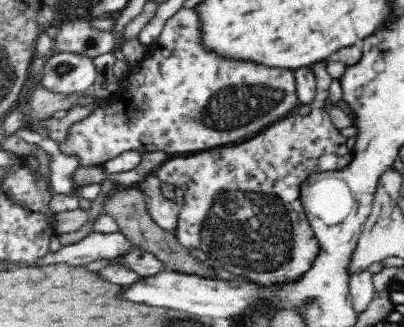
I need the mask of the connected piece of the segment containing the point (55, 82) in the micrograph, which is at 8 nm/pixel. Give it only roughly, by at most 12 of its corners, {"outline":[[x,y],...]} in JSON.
{"outline":[[46,57],[41,88],[62,96],[89,90],[92,58]]}

